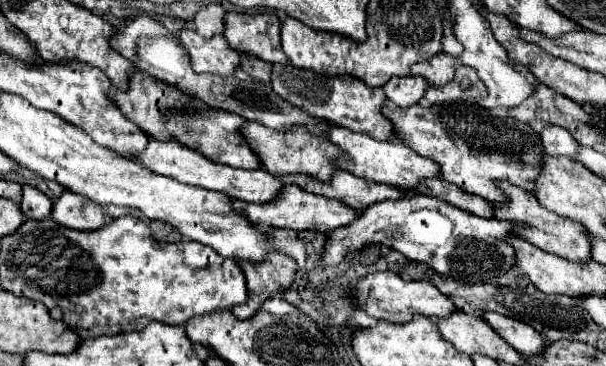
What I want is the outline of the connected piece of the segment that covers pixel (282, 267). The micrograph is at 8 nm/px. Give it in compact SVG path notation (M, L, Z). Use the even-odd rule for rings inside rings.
M270 251L260 263L252 263L246 259L240 259L238 263L244 271L248 287L246 303L232 307L232 313L238 319L252 317L262 307L264 299L280 295L292 285L296 275L296 261L280 251Z

